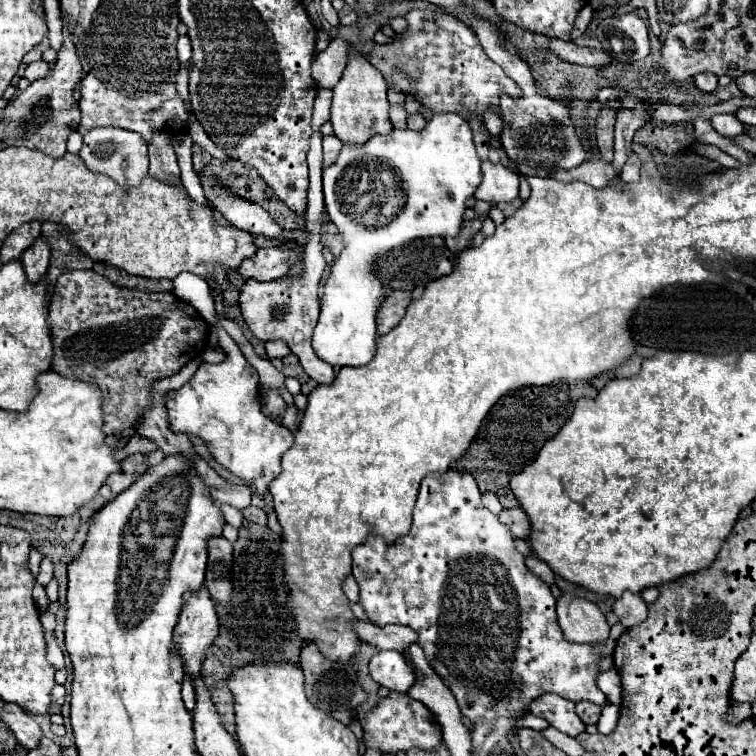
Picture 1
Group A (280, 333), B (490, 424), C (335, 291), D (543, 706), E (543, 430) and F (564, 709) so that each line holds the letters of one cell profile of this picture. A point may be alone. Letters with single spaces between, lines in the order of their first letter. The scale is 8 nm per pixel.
A
B E
C
D F

